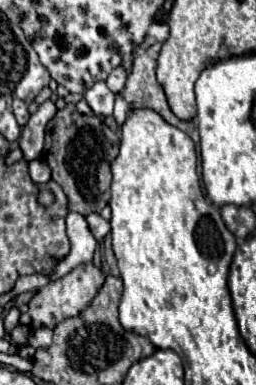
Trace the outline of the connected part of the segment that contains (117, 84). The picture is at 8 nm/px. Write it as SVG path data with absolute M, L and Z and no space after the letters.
M117 67L109 73L107 77L107 87L113 91L113 93L121 93L123 87L125 87L125 81L127 81L127 71L123 67Z

